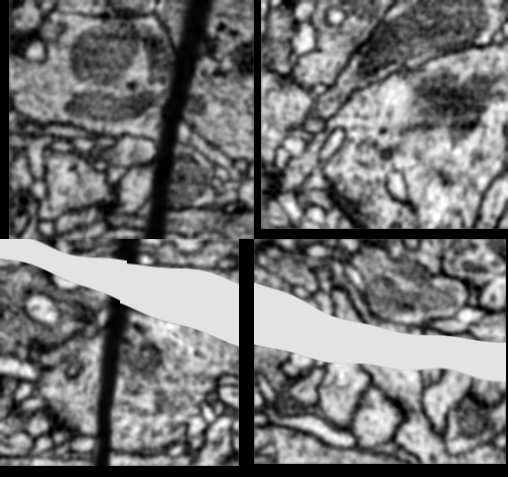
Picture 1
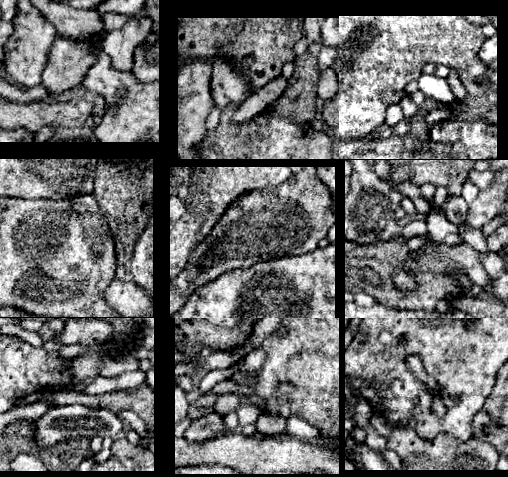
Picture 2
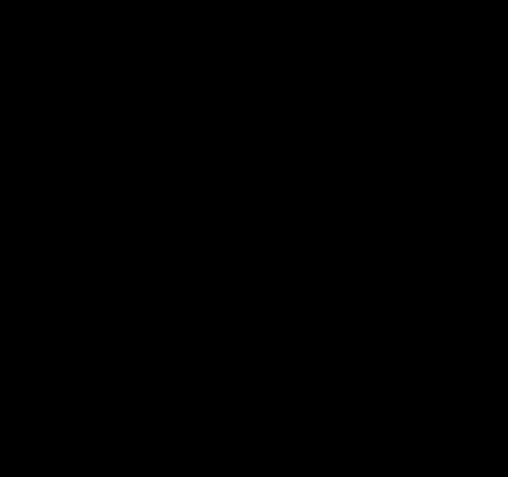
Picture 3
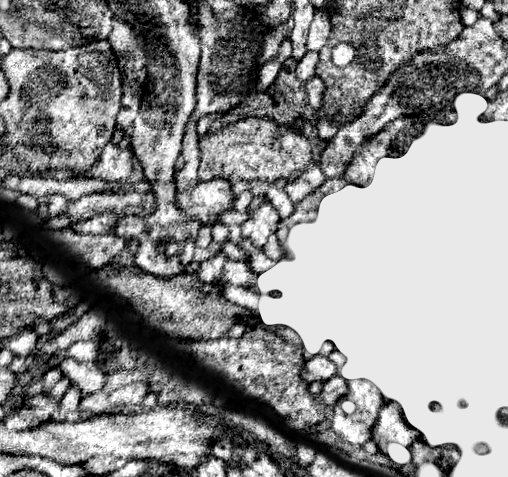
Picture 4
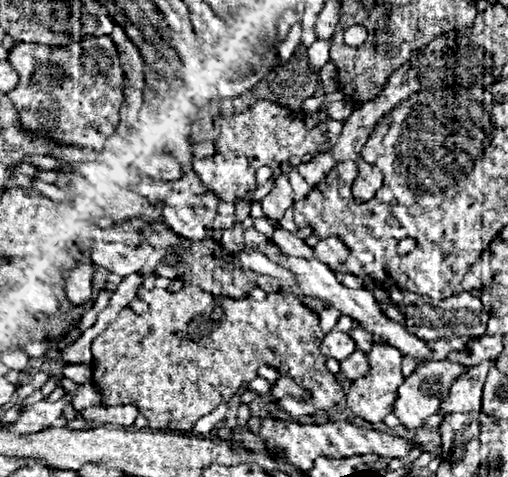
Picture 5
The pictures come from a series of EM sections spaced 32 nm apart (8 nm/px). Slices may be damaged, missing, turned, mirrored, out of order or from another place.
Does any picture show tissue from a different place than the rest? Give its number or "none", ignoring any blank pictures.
none

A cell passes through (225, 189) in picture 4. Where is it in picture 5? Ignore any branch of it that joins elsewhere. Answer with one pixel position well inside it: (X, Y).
(228, 174)

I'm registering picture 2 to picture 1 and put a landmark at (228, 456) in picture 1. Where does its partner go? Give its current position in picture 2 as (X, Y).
(427, 147)

